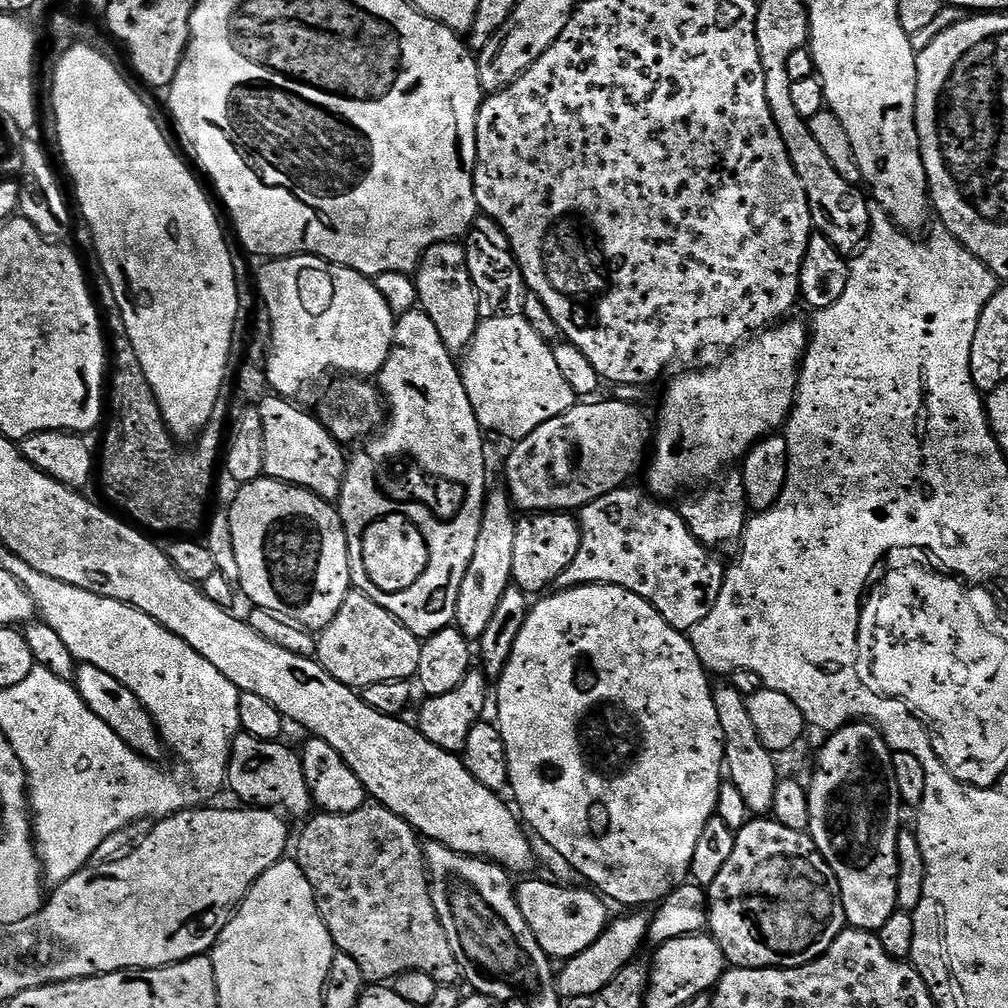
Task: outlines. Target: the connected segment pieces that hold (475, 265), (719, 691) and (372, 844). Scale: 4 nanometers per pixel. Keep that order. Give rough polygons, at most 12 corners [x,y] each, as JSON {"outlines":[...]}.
{"outlines":[[[496,221],[464,245],[481,319],[521,311],[527,285]],[[713,687],[727,779],[749,813],[774,806],[777,757],[762,746],[748,701]],[[386,806],[320,812],[294,859],[365,981],[462,973],[422,840]]]}

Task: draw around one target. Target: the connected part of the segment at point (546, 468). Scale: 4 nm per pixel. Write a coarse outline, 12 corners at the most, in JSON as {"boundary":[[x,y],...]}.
{"boundary":[[577,402],[511,445],[521,513],[582,509],[642,468],[638,405]]}

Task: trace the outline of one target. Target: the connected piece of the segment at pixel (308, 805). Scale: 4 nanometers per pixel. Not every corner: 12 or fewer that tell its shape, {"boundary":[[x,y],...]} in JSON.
{"boundary":[[234,737],[226,788],[245,805],[307,817],[301,753]]}

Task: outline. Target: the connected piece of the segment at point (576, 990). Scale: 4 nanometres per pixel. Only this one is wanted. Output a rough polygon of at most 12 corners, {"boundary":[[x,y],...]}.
{"boundary":[[644,910],[559,965],[563,1001],[597,996],[648,939]]}

